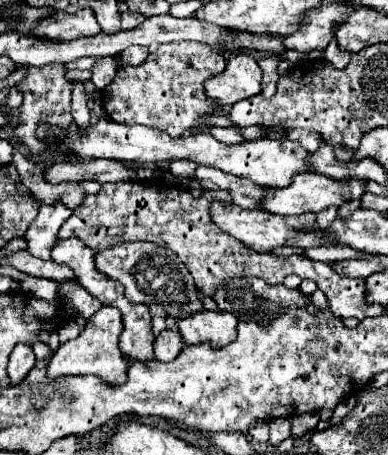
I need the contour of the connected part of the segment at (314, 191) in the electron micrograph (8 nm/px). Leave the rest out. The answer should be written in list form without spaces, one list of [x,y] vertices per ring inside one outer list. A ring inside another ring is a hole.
[[[302,172],[300,176],[294,176],[294,180],[288,188],[282,188],[282,190],[272,188],[272,192],[268,192],[268,196],[264,196],[264,204],[260,204],[260,208],[268,210],[272,214],[280,214],[280,216],[296,216],[296,214],[304,214],[304,212],[318,214],[326,206],[340,206],[348,200],[360,198],[364,194],[364,186],[366,184],[356,178],[346,180],[346,182],[336,182],[328,176],[320,176],[314,172]]]

